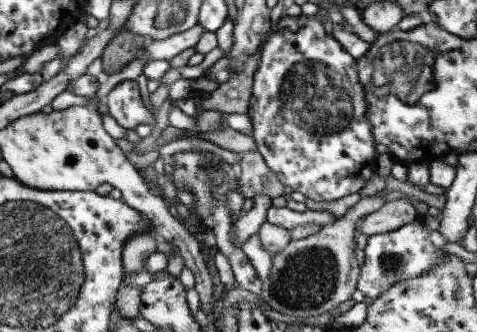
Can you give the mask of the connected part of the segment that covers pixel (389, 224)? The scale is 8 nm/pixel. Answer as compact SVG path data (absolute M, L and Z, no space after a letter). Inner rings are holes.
M390 197L385 205L363 219L362 234L374 236L397 231L419 219L419 212L406 200Z

